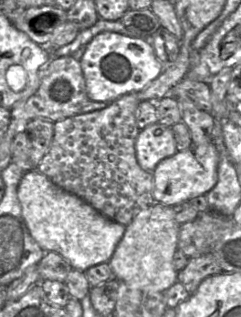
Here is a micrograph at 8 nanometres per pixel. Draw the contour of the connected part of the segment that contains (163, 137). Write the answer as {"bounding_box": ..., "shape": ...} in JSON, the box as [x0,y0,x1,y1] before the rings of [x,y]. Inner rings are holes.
{"bounding_box":[135,122,177,173],"shape":[[[159,122],[141,129],[135,142],[135,154],[139,166],[152,173],[157,164],[177,152],[172,129]]]}

